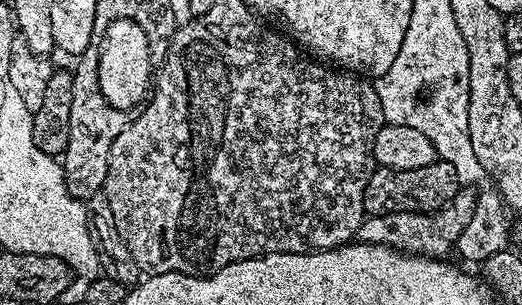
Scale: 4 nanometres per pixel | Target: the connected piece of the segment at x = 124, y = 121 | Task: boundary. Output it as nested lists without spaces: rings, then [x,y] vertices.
[[[91,44],[84,53],[78,54],[75,69],[70,70],[73,79],[73,108],[69,114],[69,143],[61,155],[63,178],[71,197],[90,199],[103,192],[105,175],[109,171],[109,155],[113,139],[125,131],[130,121],[128,112],[119,112],[111,106],[98,86],[98,44]]]

